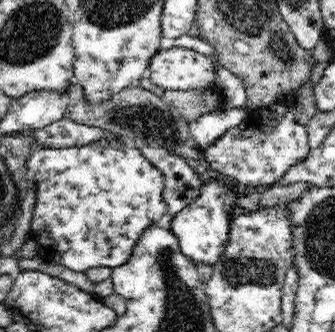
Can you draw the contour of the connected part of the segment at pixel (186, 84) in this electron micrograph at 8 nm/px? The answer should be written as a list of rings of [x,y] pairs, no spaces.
[[[180,47],[170,49],[159,49],[158,53],[150,59],[150,79],[152,83],[161,87],[163,90],[197,90],[214,85],[217,69],[214,67],[213,60],[198,51]]]

